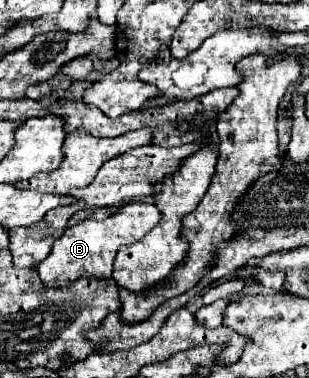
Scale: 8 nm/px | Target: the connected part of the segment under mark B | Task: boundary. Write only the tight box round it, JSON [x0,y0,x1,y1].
[36,201,162,287]

